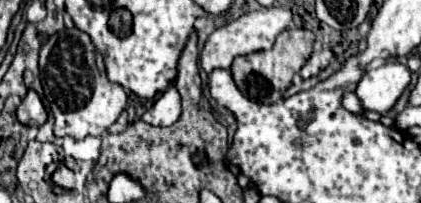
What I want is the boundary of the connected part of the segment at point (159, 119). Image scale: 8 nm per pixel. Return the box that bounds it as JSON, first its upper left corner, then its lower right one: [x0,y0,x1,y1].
[143,91,181,127]

